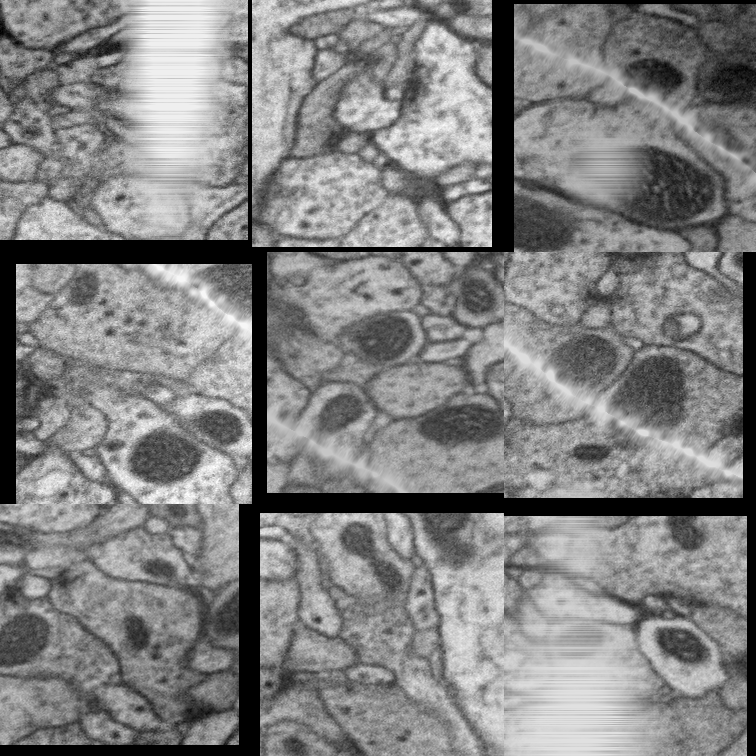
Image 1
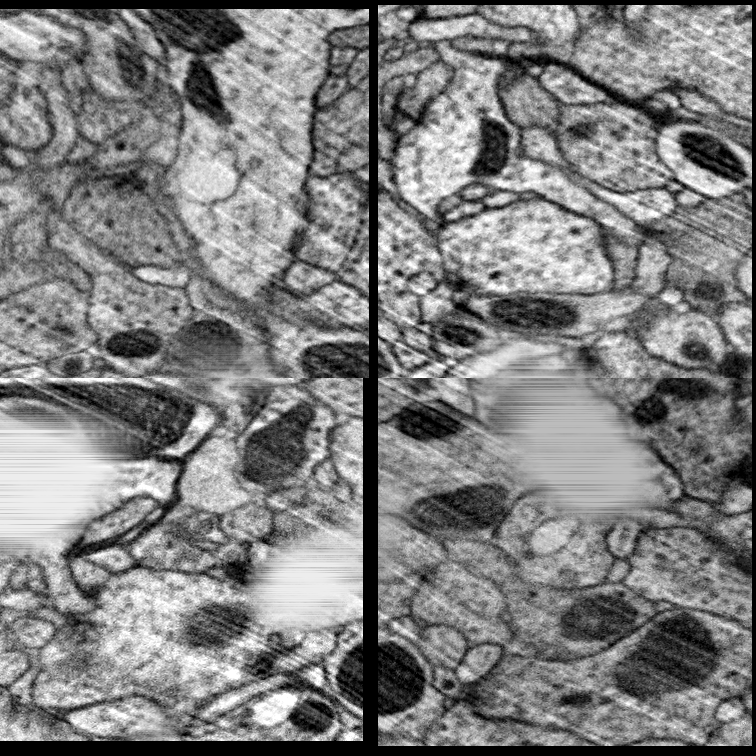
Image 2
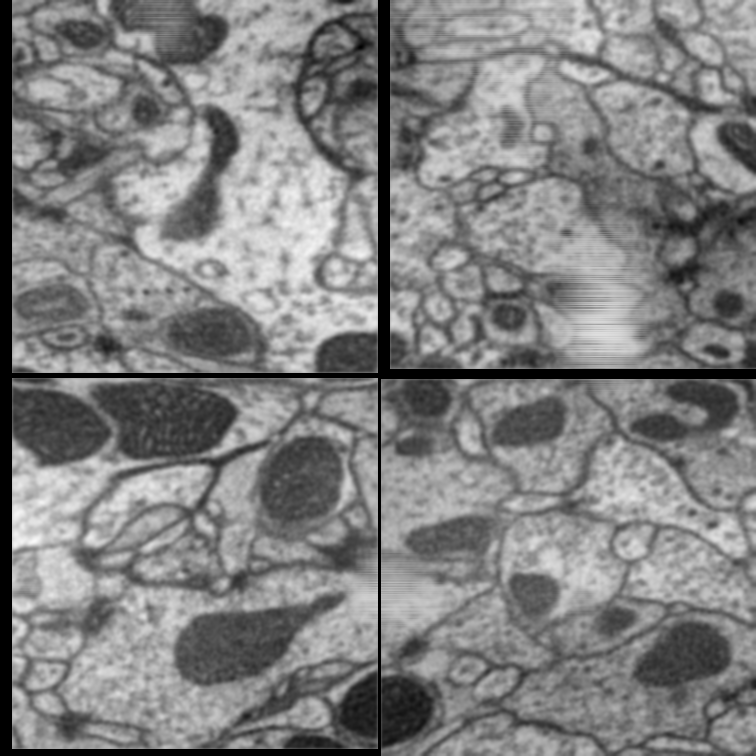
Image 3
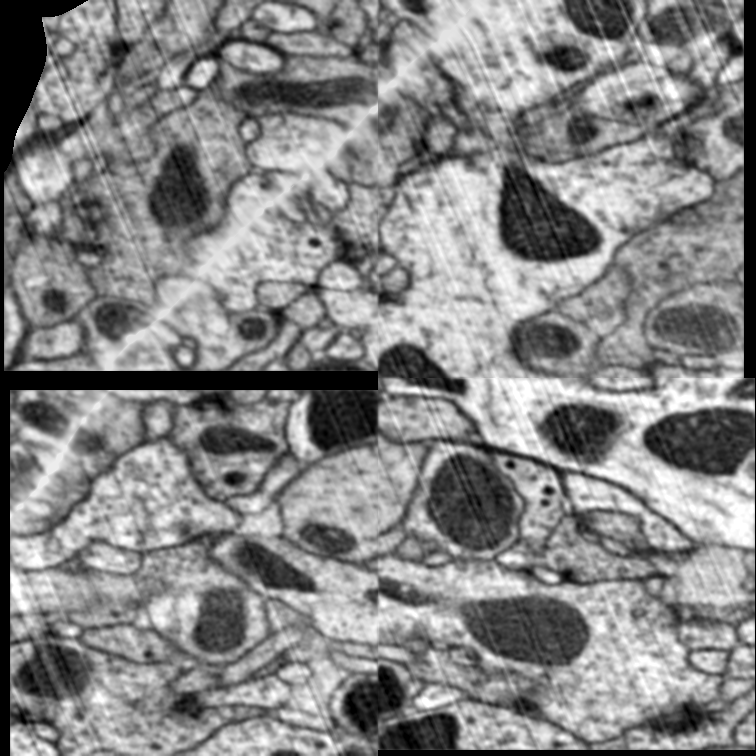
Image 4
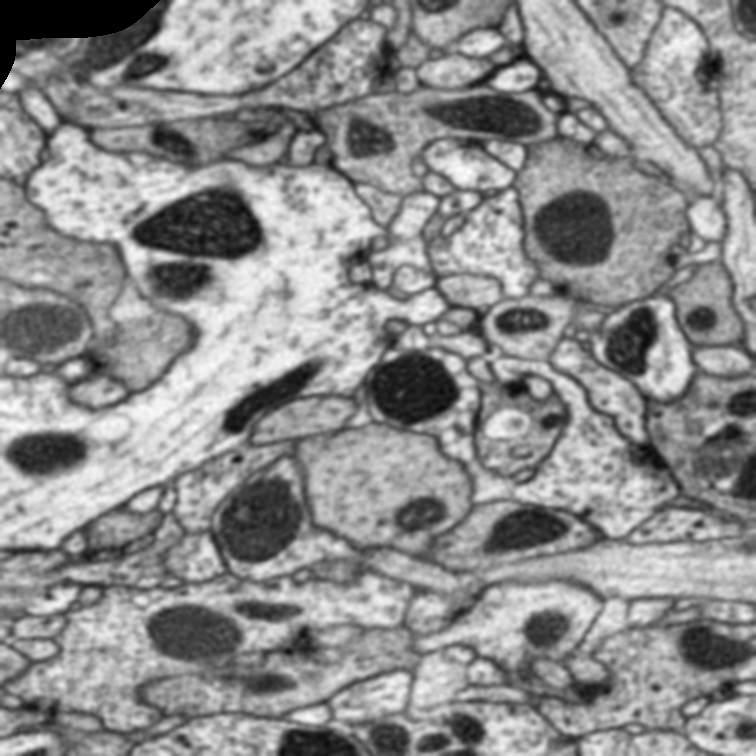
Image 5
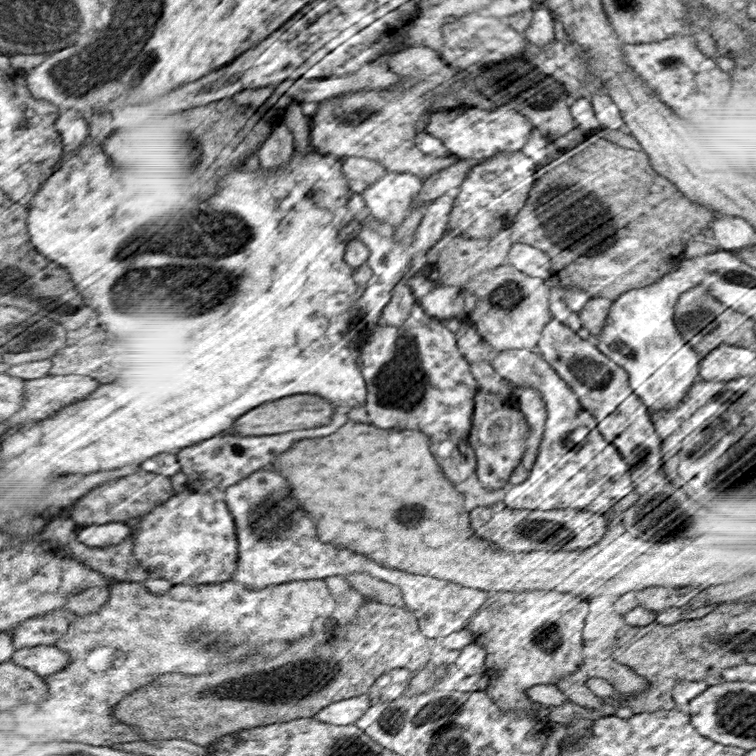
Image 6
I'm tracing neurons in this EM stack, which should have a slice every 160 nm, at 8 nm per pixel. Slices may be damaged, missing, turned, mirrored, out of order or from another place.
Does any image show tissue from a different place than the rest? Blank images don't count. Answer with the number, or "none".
none

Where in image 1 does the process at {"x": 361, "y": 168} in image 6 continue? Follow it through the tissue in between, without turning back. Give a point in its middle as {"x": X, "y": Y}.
{"x": 389, "y": 239}

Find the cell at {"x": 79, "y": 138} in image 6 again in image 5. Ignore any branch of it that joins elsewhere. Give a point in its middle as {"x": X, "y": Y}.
{"x": 34, "y": 100}

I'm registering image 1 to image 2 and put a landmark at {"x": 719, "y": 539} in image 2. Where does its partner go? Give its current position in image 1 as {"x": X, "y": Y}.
{"x": 707, "y": 274}

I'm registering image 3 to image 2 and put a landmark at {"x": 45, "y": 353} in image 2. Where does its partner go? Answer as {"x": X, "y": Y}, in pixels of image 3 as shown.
{"x": 50, "y": 321}

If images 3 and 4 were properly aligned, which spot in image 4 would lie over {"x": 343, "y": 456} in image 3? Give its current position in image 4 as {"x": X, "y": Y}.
{"x": 422, "y": 462}

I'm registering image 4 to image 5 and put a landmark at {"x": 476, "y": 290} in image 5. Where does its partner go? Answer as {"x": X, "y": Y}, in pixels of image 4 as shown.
{"x": 285, "y": 292}

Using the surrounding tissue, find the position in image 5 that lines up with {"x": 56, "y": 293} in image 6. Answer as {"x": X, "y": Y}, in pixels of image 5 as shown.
{"x": 76, "y": 279}

